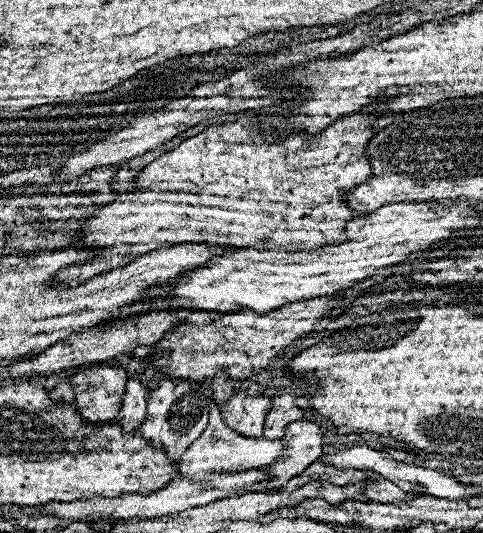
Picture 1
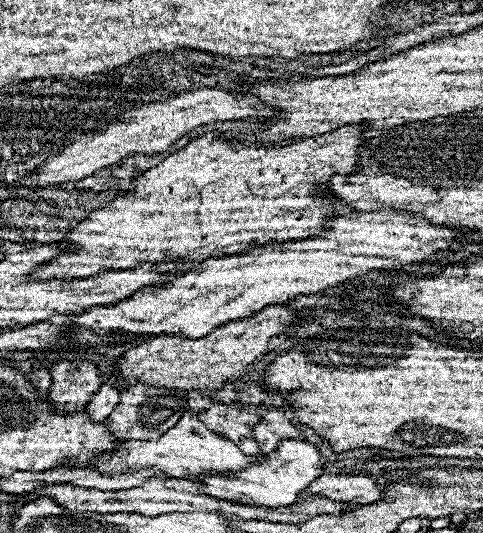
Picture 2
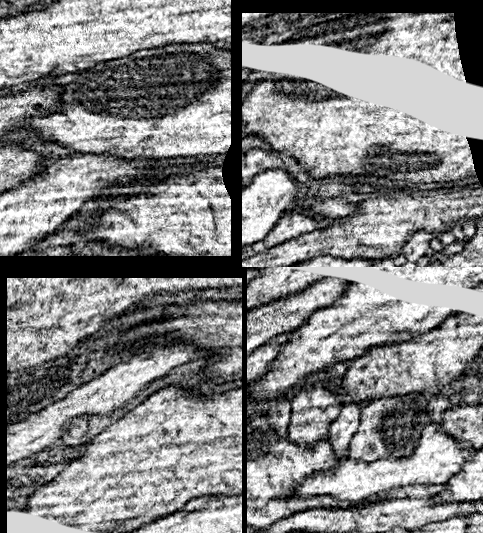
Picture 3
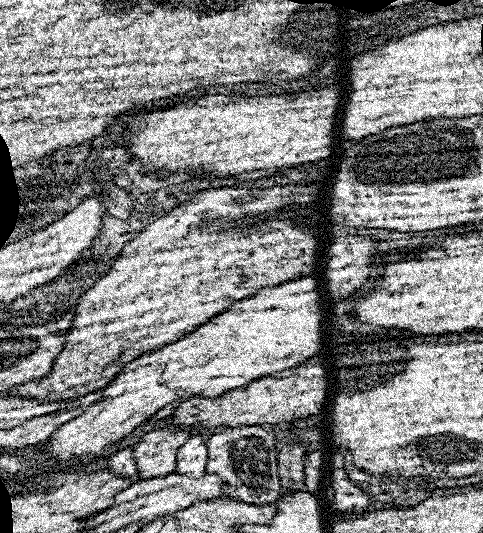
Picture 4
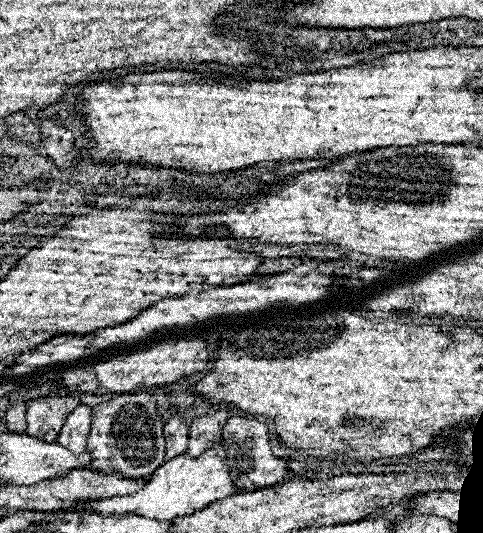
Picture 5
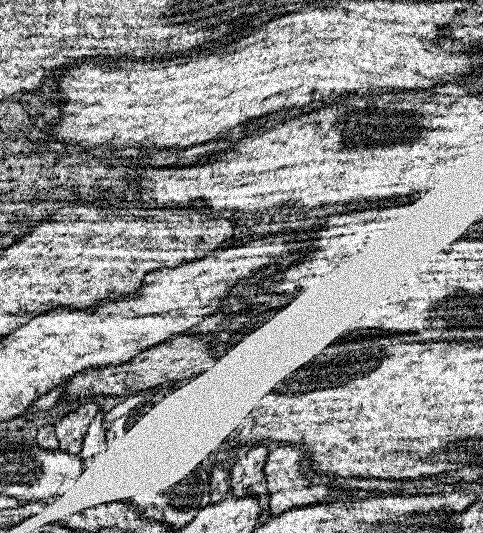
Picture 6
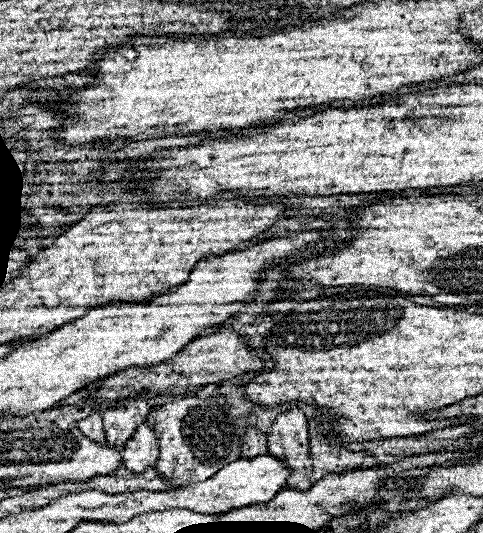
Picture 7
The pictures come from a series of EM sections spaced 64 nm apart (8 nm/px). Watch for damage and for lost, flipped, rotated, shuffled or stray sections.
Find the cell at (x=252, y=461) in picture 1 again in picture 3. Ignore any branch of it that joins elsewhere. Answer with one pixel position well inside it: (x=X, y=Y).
(x=437, y=457)

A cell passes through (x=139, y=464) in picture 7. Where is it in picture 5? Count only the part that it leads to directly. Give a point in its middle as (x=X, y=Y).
(x=77, y=428)

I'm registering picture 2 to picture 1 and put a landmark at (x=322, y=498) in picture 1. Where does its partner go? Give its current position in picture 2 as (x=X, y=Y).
(x=328, y=516)

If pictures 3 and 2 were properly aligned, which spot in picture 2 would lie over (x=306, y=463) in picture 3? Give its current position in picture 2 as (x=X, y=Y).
(x=58, y=438)

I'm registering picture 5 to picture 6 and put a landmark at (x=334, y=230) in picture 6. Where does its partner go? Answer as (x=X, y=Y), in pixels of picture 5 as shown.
(x=348, y=282)

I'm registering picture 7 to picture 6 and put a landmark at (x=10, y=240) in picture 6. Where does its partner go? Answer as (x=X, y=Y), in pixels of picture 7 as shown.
(x=59, y=229)

